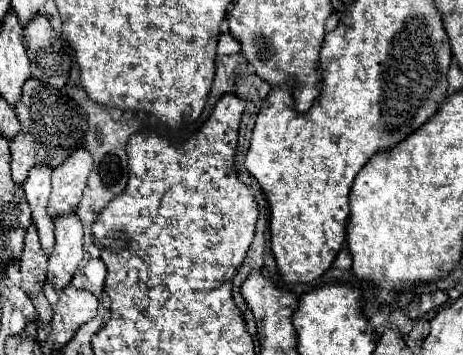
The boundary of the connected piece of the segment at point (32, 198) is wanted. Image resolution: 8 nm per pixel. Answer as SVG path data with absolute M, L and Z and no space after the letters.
M33 166L31 174L27 176L27 182L23 182L23 190L33 212L33 222L37 226L41 246L47 254L51 254L55 244L53 218L47 214L47 200L51 194L51 168Z

